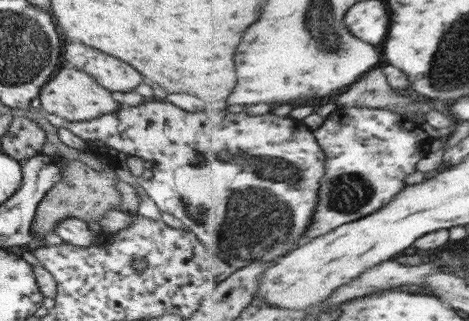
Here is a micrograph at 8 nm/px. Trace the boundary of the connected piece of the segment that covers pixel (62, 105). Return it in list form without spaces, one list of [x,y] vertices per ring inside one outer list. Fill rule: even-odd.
[[[65,67],[40,89],[39,98],[42,103],[40,111],[46,111],[47,114],[55,115],[65,122],[92,120],[102,114],[112,114],[123,107],[123,104],[114,97],[115,95],[100,86],[100,83],[89,74],[76,68]]]

